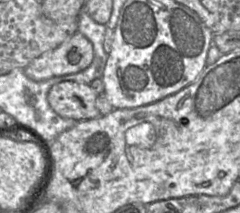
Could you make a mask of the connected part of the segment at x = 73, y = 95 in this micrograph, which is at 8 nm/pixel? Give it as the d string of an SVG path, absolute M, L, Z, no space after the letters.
M62 81L50 88L47 100L59 116L82 121L100 116L96 106L97 96L87 83Z

